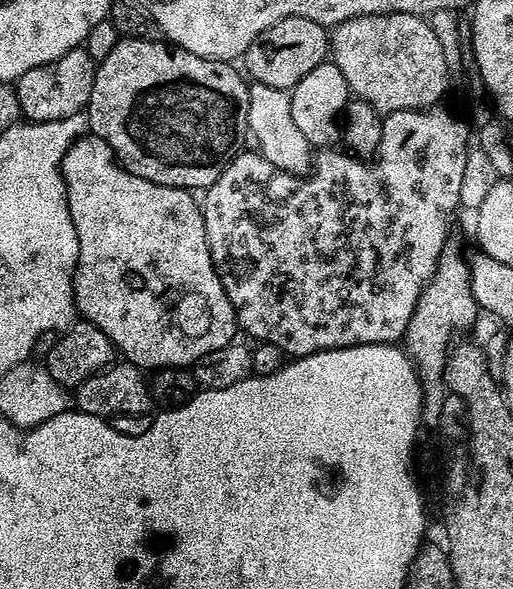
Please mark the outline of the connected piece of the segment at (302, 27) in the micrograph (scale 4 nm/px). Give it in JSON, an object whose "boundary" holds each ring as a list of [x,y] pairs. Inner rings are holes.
{"boundary":[[[285,17],[285,21],[269,25],[269,29],[255,38],[253,45],[249,45],[247,52],[242,55],[241,63],[247,66],[246,74],[254,82],[290,92],[297,81],[301,81],[305,73],[309,73],[309,69],[317,69],[317,65],[321,65],[328,55],[328,28],[317,25],[317,21],[309,21],[309,17]]]}

